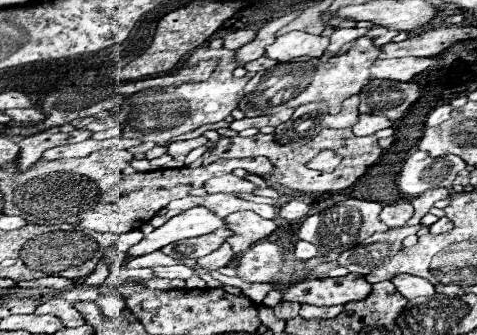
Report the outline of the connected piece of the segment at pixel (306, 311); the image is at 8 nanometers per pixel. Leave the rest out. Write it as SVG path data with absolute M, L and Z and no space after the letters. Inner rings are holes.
M301 304L299 316L301 318L335 318L339 312L343 310L343 306L311 306L311 304Z

